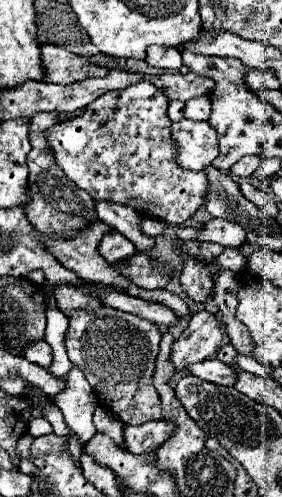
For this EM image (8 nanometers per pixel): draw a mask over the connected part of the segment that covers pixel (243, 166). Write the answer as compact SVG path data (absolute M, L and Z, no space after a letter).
M245 156L245 158L241 158L237 164L233 164L233 168L229 170L233 176L237 176L237 178L247 178L247 176L251 176L257 168L261 166L261 158L257 158L257 156Z

